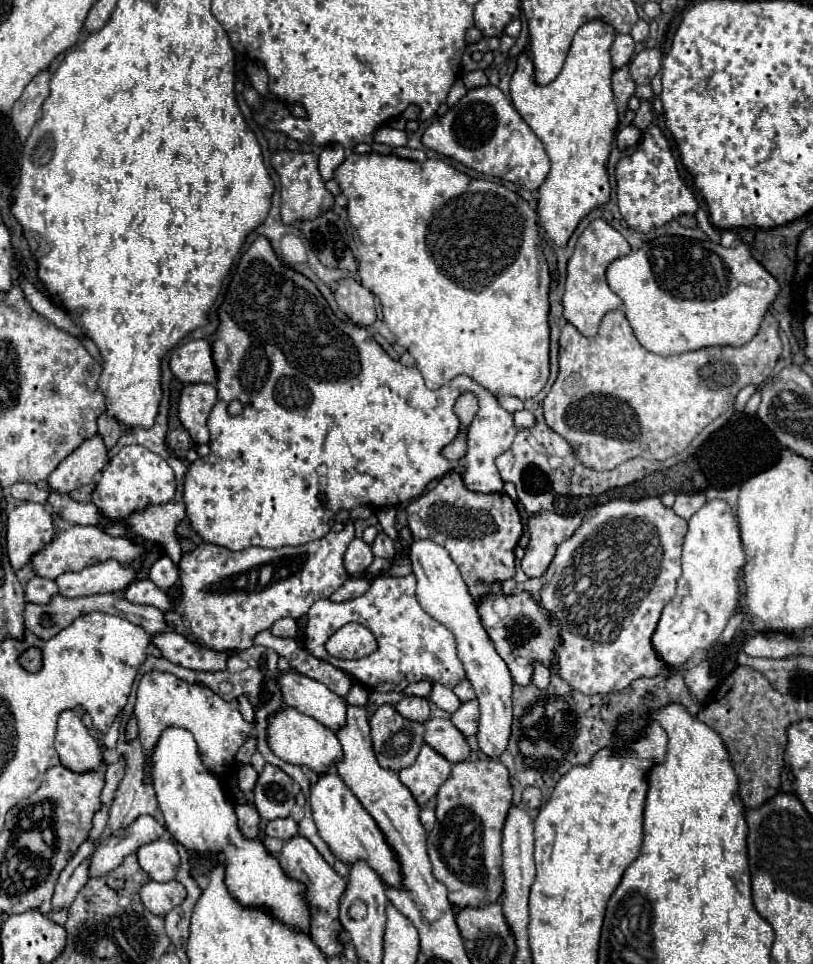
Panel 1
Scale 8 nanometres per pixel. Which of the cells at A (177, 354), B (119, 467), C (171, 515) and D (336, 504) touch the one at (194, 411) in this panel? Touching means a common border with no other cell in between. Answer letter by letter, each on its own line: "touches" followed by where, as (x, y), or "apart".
A: touches (200, 382)
B: apart
C: apart
D: touches (210, 413)

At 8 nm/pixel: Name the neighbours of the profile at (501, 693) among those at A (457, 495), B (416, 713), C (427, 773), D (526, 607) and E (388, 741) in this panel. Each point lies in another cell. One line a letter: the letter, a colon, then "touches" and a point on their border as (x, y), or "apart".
A: touches (448, 554)
B: apart
C: apart
D: touches (493, 642)
E: apart

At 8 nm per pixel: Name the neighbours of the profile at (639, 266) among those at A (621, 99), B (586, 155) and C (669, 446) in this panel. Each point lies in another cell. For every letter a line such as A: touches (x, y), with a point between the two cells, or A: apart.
A: apart
B: apart
C: touches (689, 350)

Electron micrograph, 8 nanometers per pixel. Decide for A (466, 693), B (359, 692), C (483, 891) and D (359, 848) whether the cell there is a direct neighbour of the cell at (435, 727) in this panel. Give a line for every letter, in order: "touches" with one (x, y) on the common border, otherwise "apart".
A: apart
B: apart
C: touches (460, 761)
D: apart

